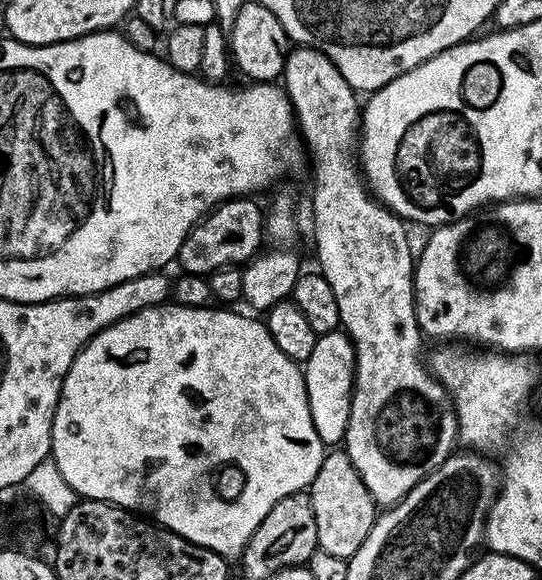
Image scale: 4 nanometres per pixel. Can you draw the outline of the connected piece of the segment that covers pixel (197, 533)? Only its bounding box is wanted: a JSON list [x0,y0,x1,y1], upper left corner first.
[51,303,327,559]

